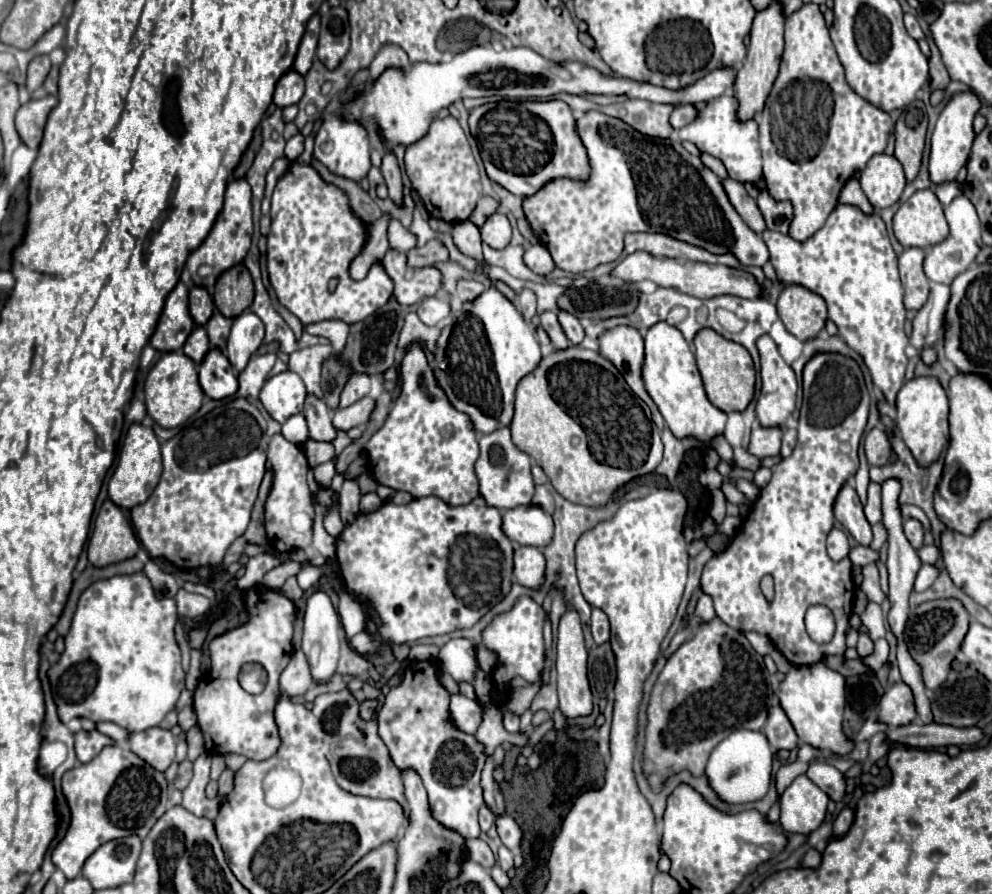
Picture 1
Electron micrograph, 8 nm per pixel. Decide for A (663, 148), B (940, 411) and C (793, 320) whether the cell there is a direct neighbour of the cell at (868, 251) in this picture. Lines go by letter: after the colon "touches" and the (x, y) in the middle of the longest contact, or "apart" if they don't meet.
A: touches (766, 246)
B: touches (898, 391)
C: touches (811, 291)

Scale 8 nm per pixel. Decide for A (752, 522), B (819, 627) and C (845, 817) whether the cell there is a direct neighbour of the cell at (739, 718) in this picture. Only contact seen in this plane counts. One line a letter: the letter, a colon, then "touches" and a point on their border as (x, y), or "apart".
A: touches (729, 625)
B: apart
C: apart

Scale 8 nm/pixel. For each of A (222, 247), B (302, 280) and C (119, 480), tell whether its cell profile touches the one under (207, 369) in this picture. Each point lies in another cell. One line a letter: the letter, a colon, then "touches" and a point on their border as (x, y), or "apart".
A: apart
B: apart
C: apart

